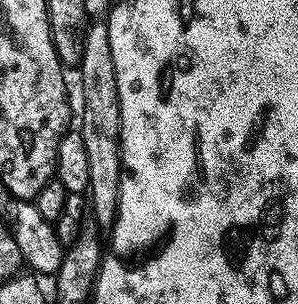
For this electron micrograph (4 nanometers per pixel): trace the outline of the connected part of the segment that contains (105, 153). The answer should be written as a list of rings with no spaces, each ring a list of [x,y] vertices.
[[[102,20],[94,24],[95,22],[83,37],[83,58],[78,69],[78,74],[82,76],[84,98],[80,131],[86,145],[86,154],[89,155],[91,186],[88,196],[92,198],[92,218],[98,222],[101,231],[110,232],[116,225],[121,198],[121,178],[124,177],[124,163],[121,158],[121,100],[108,25]]]

